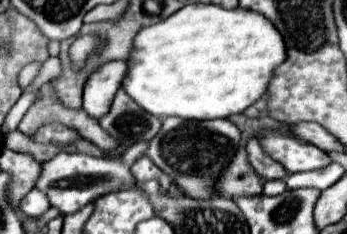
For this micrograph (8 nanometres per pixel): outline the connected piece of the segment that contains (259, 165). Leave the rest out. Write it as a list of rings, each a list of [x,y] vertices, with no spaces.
[[[250,139],[246,149],[248,149],[248,161],[256,169],[256,173],[262,175],[264,179],[284,179],[288,175],[288,171],[280,163],[270,159],[270,155],[262,149],[258,139]]]

